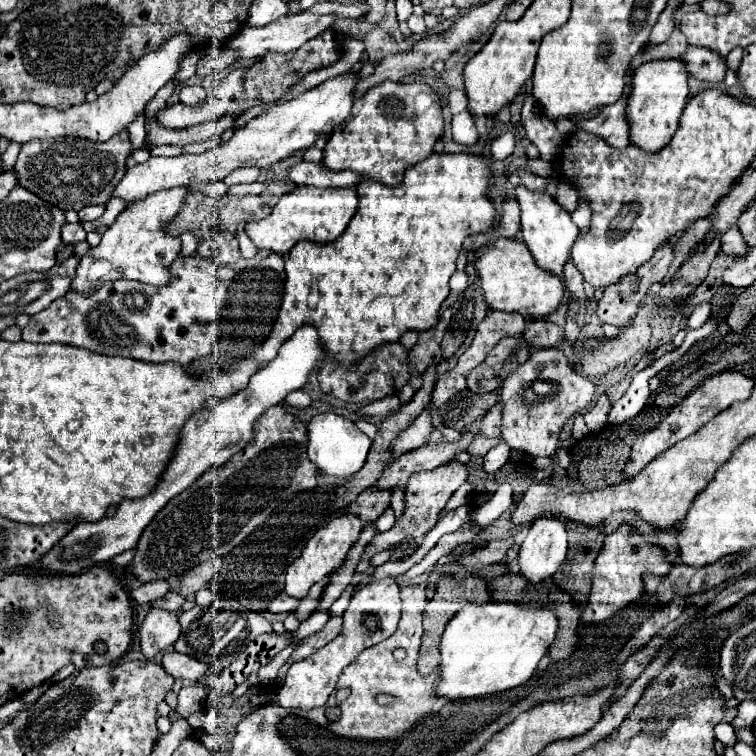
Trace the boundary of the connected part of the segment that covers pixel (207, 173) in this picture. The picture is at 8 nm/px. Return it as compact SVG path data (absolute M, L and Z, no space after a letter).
M342 74L332 80L322 82L320 86L300 94L294 100L282 102L270 110L264 110L260 116L250 120L244 128L234 130L234 136L224 142L220 148L208 150L204 154L182 154L176 158L150 158L144 164L130 166L120 180L120 184L112 190L112 198L120 198L126 204L138 202L144 196L150 196L158 190L168 190L176 186L196 188L206 186L216 180L224 180L236 168L268 168L298 150L310 148L320 136L330 136L336 126L340 126L352 108L352 94L358 82L356 74Z

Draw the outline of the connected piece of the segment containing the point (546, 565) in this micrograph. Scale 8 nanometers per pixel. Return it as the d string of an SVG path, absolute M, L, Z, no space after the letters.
M544 516L538 518L520 546L518 564L520 574L530 582L538 584L552 578L568 552L568 532L560 518Z

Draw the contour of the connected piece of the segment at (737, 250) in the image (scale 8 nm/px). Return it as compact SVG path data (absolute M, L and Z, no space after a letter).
M730 228L722 238L722 252L728 254L728 256L734 256L734 258L744 258L748 254L748 246L744 244L738 228Z

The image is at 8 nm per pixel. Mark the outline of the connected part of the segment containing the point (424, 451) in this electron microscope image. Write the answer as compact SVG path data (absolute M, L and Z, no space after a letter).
M462 434L460 442L438 442L438 444L426 444L418 450L406 452L400 458L394 458L382 472L380 478L372 488L380 490L398 490L406 486L408 478L422 470L434 470L440 464L452 460L458 452L464 452L466 446L474 440L474 434Z

